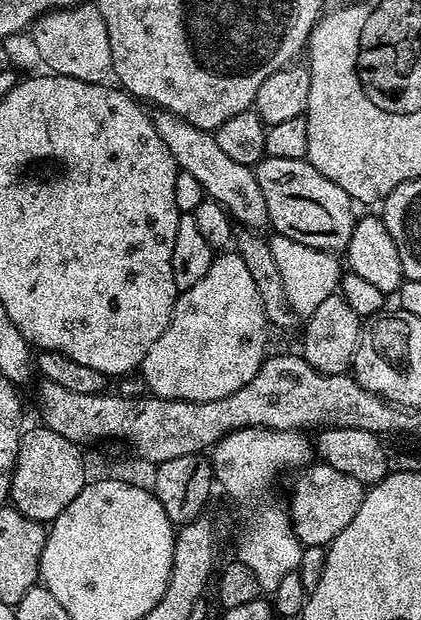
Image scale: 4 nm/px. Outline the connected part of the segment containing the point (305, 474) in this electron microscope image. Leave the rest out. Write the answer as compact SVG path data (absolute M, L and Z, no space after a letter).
M324 462L310 463L304 470L298 471L296 476L297 481L293 484L293 493L289 496L289 504L287 503L293 533L302 545L327 546L337 537L339 530L344 530L351 518L355 518L365 497L366 485L355 482L355 478L342 474Z

